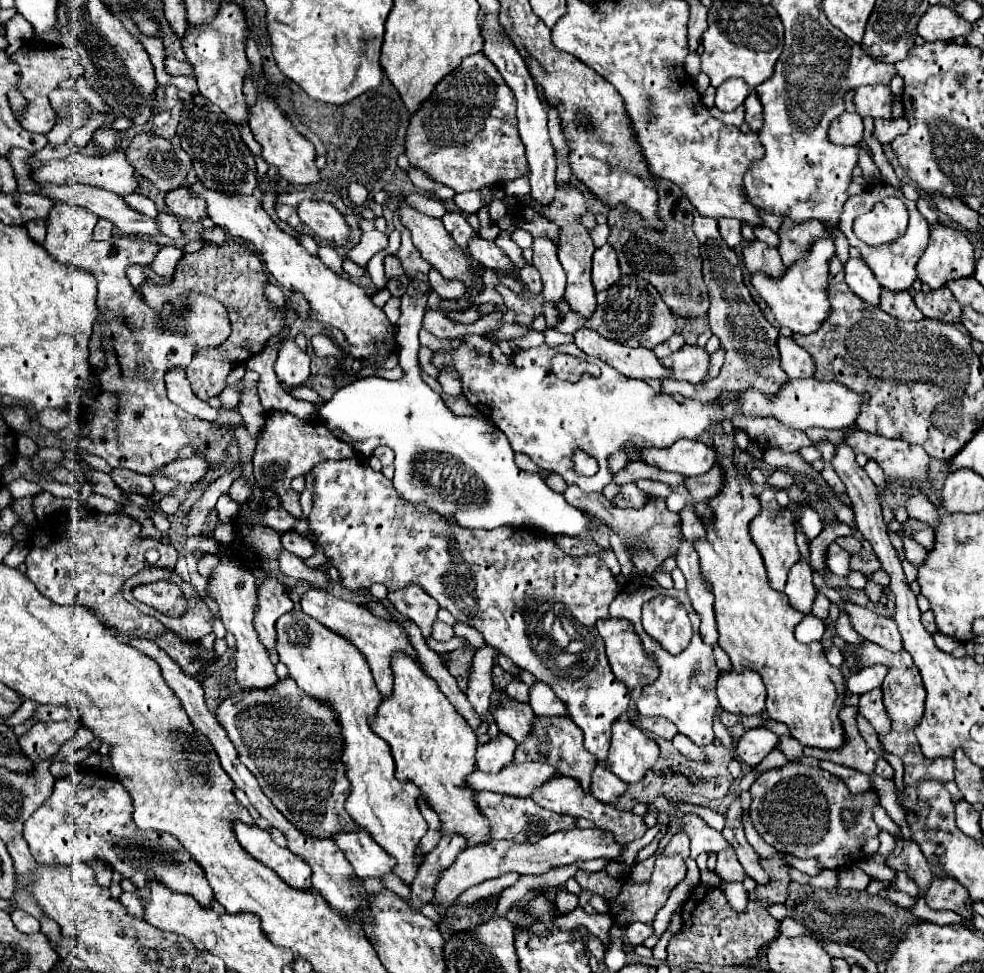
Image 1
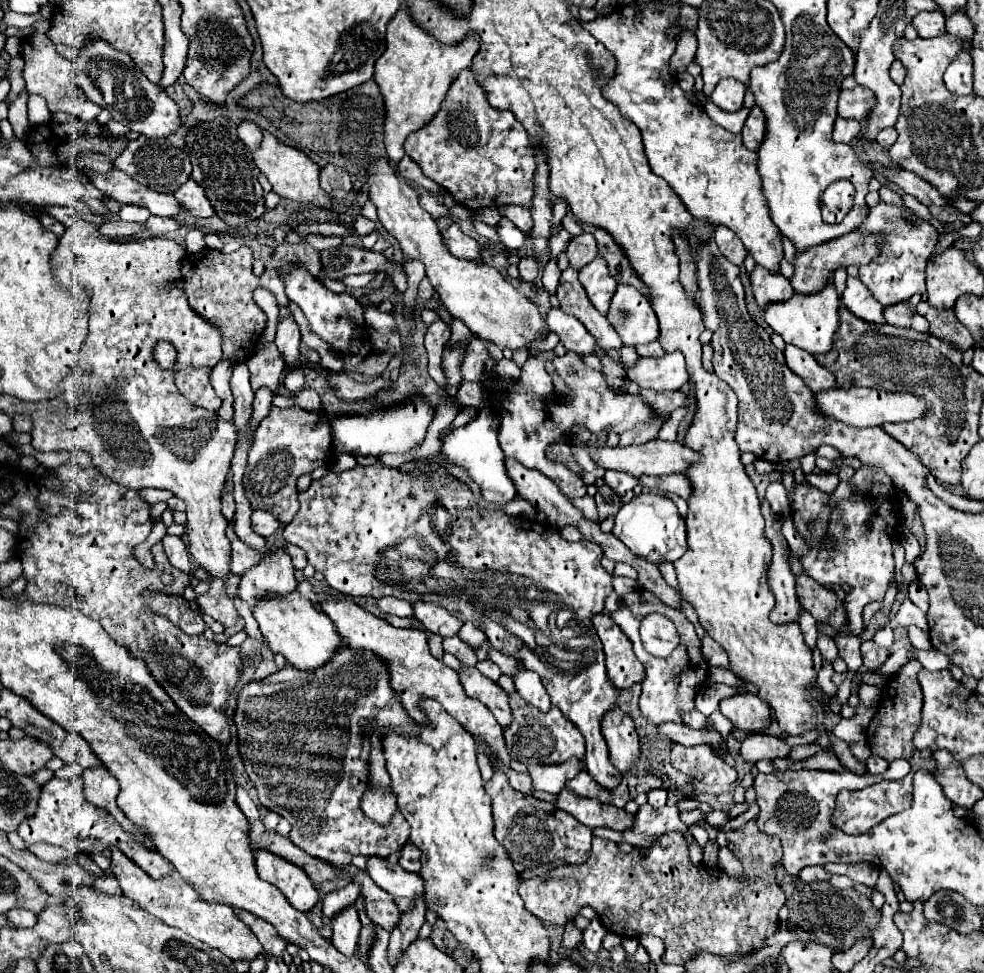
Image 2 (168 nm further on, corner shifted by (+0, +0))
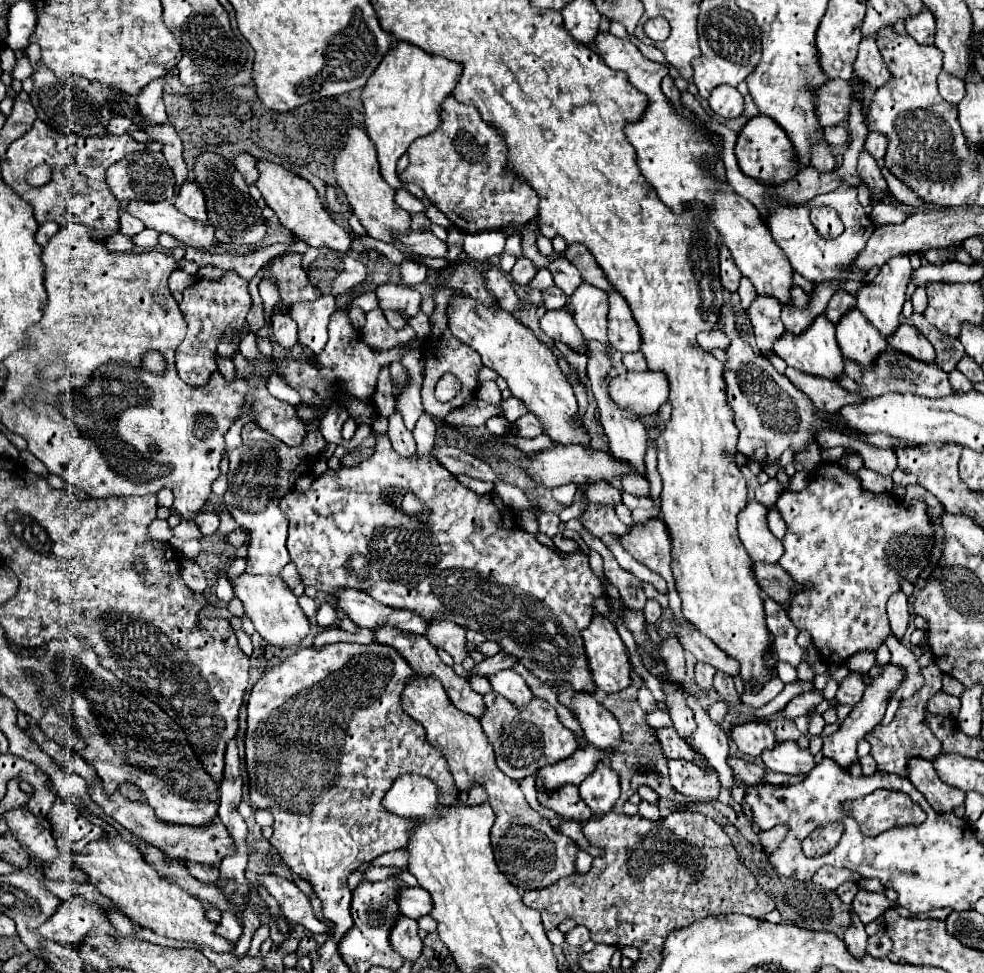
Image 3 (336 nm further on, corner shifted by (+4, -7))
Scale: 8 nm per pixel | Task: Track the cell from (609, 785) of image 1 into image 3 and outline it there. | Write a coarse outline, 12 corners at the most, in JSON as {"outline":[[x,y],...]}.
{"outline":[[576,785],[550,795],[538,789],[540,805],[580,823],[592,817]]}

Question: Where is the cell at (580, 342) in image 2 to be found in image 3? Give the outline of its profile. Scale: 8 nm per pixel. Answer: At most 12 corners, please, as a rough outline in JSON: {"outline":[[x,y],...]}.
{"outline":[[568,309],[540,319],[544,333],[582,351],[582,333]]}

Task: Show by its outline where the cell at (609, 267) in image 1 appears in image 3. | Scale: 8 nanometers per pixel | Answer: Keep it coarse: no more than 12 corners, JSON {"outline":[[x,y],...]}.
{"outline":[[580,283],[570,313],[584,339],[606,339],[608,293]]}

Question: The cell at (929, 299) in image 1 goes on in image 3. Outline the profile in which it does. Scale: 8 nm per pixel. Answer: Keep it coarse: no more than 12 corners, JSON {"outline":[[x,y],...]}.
{"outline":[[924,315],[910,323],[936,349],[936,363],[946,373],[966,355],[956,337],[946,337]]}

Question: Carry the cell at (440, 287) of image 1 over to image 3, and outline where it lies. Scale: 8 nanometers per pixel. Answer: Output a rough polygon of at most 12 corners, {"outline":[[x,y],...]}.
{"outline":[[396,283],[376,289],[382,311],[414,317],[420,311],[418,289]]}

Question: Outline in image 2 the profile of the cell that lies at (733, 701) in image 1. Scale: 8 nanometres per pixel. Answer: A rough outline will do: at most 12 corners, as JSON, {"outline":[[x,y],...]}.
{"outline":[[734,694],[720,712],[748,734],[770,726],[770,706],[756,694]]}

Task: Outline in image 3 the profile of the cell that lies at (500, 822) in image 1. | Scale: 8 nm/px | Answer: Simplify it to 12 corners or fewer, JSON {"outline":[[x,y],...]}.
{"outline":[[414,673],[402,709],[461,792],[478,781],[498,869],[518,889],[574,875],[578,845],[504,775],[480,719]]}

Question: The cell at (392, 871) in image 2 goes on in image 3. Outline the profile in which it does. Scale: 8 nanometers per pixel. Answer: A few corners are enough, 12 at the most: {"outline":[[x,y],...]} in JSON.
{"outline":[[398,887],[400,913],[418,919],[432,909],[422,887]]}

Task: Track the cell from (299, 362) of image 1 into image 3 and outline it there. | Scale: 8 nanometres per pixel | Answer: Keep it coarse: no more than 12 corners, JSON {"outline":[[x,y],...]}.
{"outline":[[282,311],[272,317],[278,345],[290,349],[298,343],[296,323]]}

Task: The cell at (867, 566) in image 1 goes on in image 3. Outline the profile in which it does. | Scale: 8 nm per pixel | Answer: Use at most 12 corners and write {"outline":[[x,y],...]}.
{"outline":[[824,463],[784,491],[792,623],[824,663],[878,649],[926,503]]}

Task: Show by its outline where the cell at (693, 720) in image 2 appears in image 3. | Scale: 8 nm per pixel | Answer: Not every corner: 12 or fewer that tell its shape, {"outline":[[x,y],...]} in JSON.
{"outline":[[664,711],[648,715],[648,725],[654,729],[672,727],[670,715]]}

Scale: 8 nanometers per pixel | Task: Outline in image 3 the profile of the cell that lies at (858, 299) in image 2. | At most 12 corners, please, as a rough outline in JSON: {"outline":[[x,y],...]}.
{"outline":[[850,309],[838,321],[842,355],[870,367],[888,345],[870,321]]}

